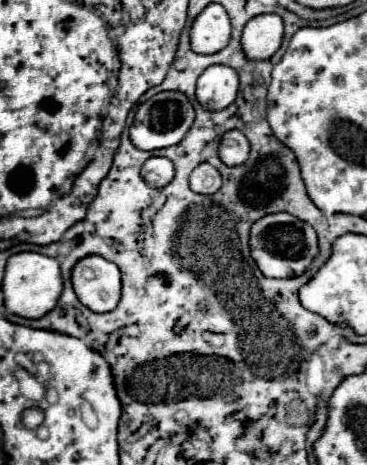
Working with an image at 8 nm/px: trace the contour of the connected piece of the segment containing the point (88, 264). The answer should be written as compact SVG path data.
M85 256L73 268L73 288L77 298L93 312L111 312L121 298L119 268L101 258Z

